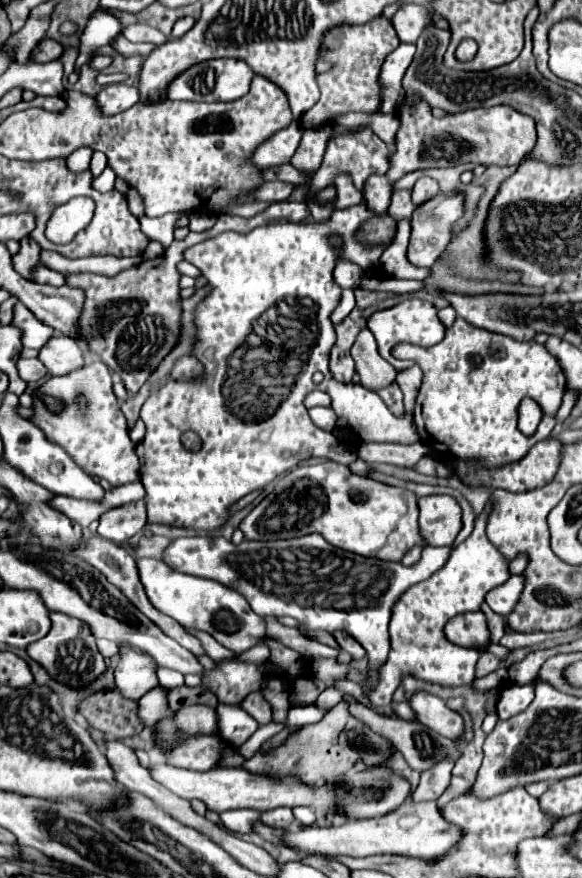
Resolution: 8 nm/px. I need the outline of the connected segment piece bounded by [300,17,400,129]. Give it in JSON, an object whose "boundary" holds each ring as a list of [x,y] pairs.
{"boundary":[[[376,17],[364,25],[354,25],[354,27],[336,27],[332,33],[326,33],[324,37],[324,47],[322,47],[322,57],[326,61],[332,61],[334,67],[328,73],[318,75],[318,85],[320,85],[320,101],[302,115],[300,125],[304,129],[324,125],[330,115],[336,113],[348,113],[348,111],[378,111],[380,107],[380,69],[390,51],[394,51],[400,45],[400,39],[396,35],[396,29],[392,27],[390,19],[386,17]]]}

